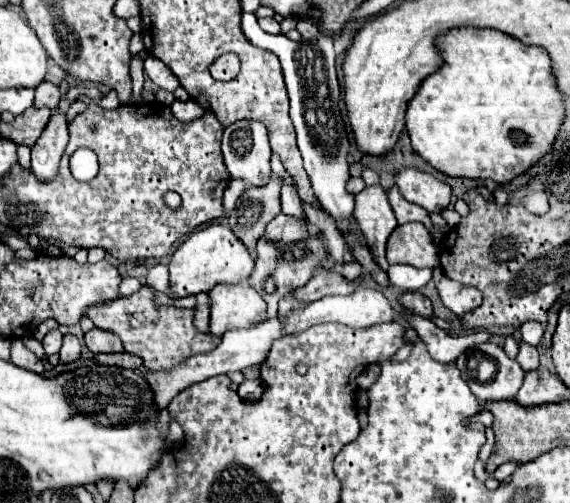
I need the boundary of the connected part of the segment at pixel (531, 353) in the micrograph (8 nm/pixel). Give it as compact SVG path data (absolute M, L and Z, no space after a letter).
M525 342L520 343L516 360L525 372L536 370L540 366L539 354L536 347Z

